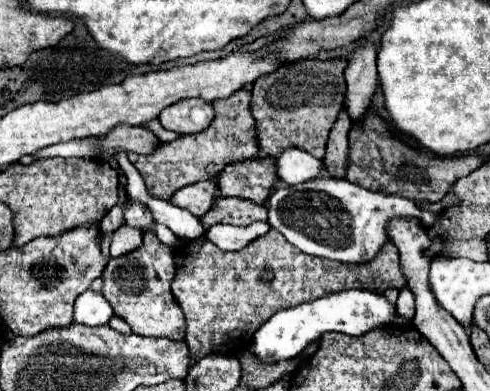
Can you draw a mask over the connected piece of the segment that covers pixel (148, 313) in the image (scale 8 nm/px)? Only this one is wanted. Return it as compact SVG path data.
M144 232L140 250L110 258L102 274L102 296L110 302L116 316L124 318L138 336L162 336L170 340L184 340L186 320L178 302L170 292L170 282L176 274L172 248L164 246L156 234Z

